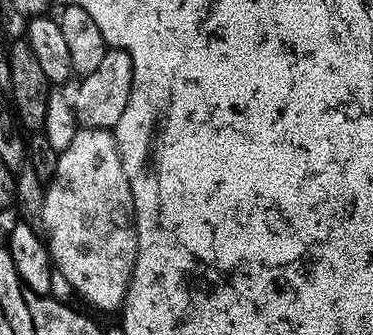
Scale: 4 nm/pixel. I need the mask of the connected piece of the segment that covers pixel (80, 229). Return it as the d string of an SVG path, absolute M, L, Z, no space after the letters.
M80 130L73 145L58 156L55 176L45 191L42 230L49 240L49 250L54 270L80 295L103 311L118 312L124 306L128 277L135 271L135 257L139 252L139 240L133 222L131 186L119 156L119 144L110 131Z

